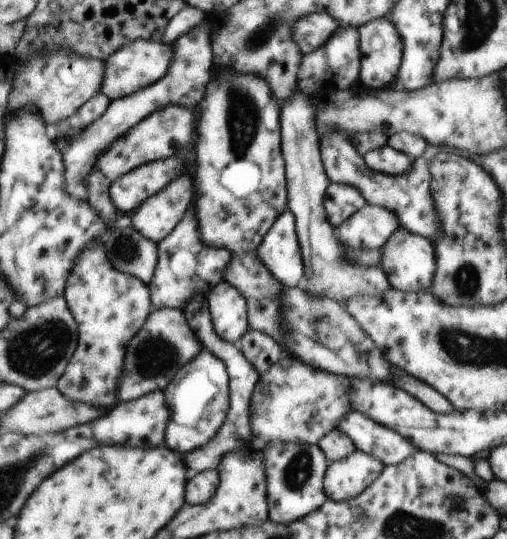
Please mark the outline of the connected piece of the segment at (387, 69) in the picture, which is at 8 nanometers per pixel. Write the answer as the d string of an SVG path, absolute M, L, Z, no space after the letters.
M383 17L357 29L361 51L359 84L373 90L396 86L403 43L395 25Z

